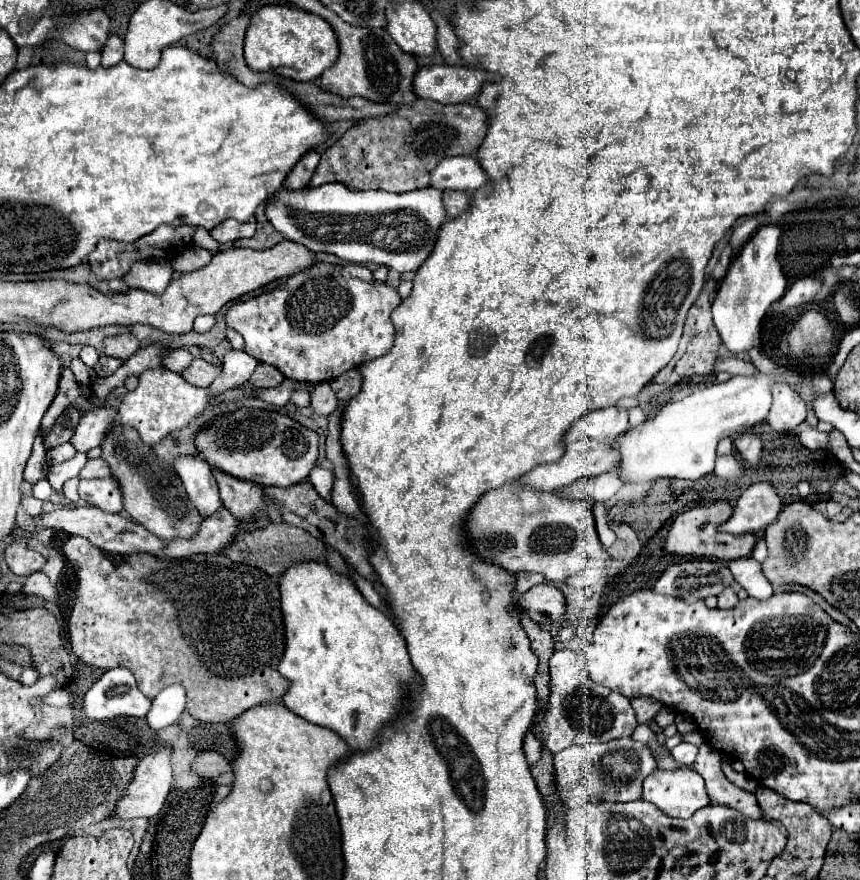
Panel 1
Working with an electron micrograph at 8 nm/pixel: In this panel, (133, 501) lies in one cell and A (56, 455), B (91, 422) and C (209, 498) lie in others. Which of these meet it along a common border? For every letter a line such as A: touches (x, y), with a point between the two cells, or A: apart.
A: apart
B: touches (106, 431)
C: touches (186, 491)

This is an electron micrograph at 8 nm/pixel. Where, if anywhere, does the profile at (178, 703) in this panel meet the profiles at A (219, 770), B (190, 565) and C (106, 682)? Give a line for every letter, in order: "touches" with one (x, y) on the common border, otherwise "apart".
A: apart
B: touches (169, 686)
C: touches (149, 708)

